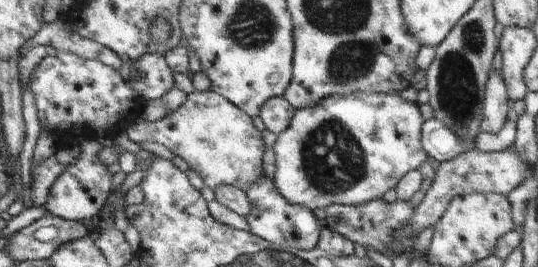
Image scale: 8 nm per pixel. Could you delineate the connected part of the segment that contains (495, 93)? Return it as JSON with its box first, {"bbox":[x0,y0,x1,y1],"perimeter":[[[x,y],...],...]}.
{"bbox":[480,69,510,135],"perimeter":[[[500,69],[488,71],[488,79],[484,85],[484,97],[482,97],[482,119],[480,119],[480,133],[490,133],[496,135],[504,123],[506,115],[510,115],[508,109],[508,95],[506,95],[506,85],[502,79]]]}

